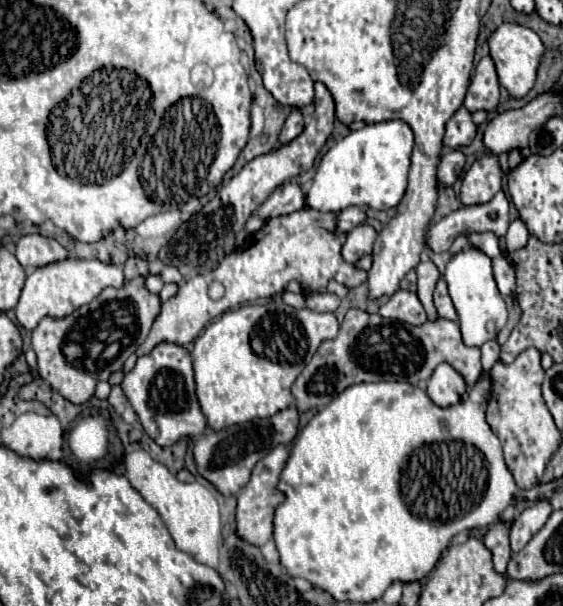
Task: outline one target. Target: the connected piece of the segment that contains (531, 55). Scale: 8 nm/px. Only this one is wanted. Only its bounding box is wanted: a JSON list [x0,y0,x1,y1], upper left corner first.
[489,24,545,98]

